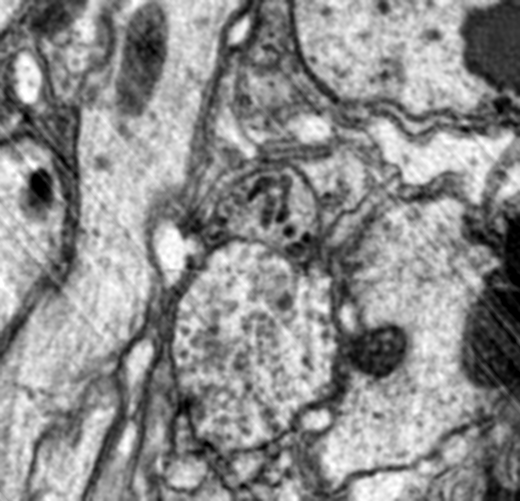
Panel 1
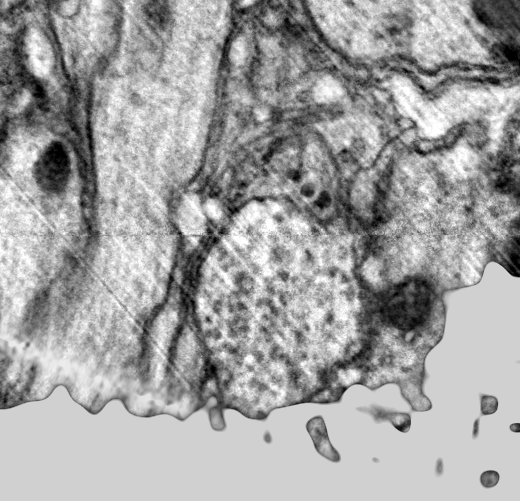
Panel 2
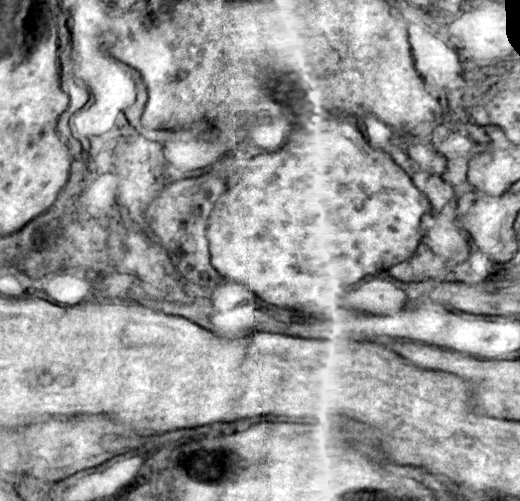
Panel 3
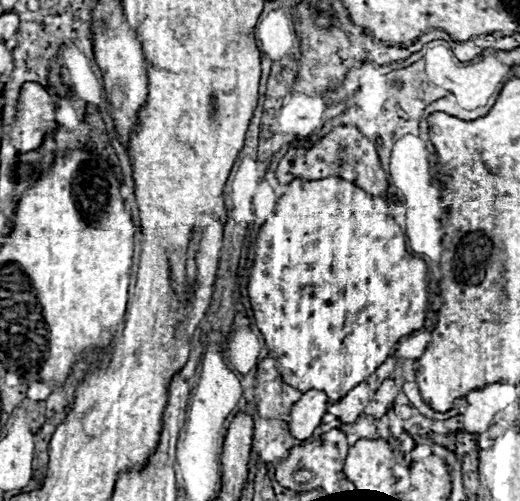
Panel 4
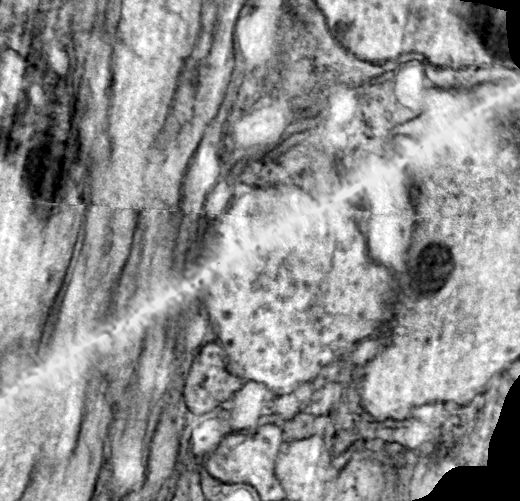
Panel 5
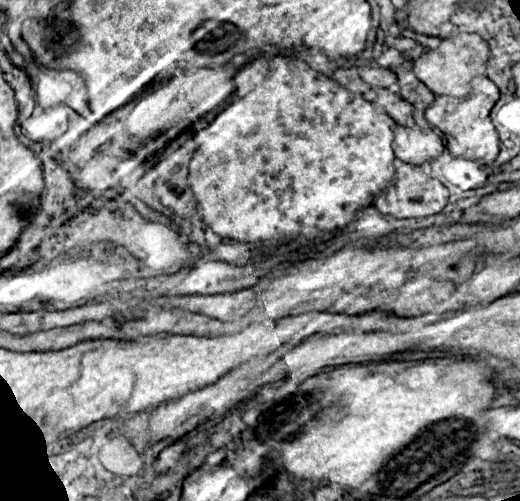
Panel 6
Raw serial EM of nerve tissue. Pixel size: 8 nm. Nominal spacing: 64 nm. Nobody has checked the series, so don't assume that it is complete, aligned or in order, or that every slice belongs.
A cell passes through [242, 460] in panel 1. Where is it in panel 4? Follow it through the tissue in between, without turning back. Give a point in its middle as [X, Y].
[347, 410]

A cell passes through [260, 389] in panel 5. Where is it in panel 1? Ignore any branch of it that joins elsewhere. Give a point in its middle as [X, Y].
[185, 473]

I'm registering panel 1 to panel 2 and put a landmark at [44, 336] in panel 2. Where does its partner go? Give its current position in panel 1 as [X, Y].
[20, 360]

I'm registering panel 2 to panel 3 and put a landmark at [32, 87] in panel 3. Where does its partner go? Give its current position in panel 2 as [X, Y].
[446, 38]

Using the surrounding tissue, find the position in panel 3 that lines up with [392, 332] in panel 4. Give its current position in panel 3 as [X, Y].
[359, 146]

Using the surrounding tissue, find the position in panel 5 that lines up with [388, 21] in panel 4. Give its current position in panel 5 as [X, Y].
[365, 36]

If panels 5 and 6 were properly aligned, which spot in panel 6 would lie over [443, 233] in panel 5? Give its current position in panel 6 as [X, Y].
[181, 44]

